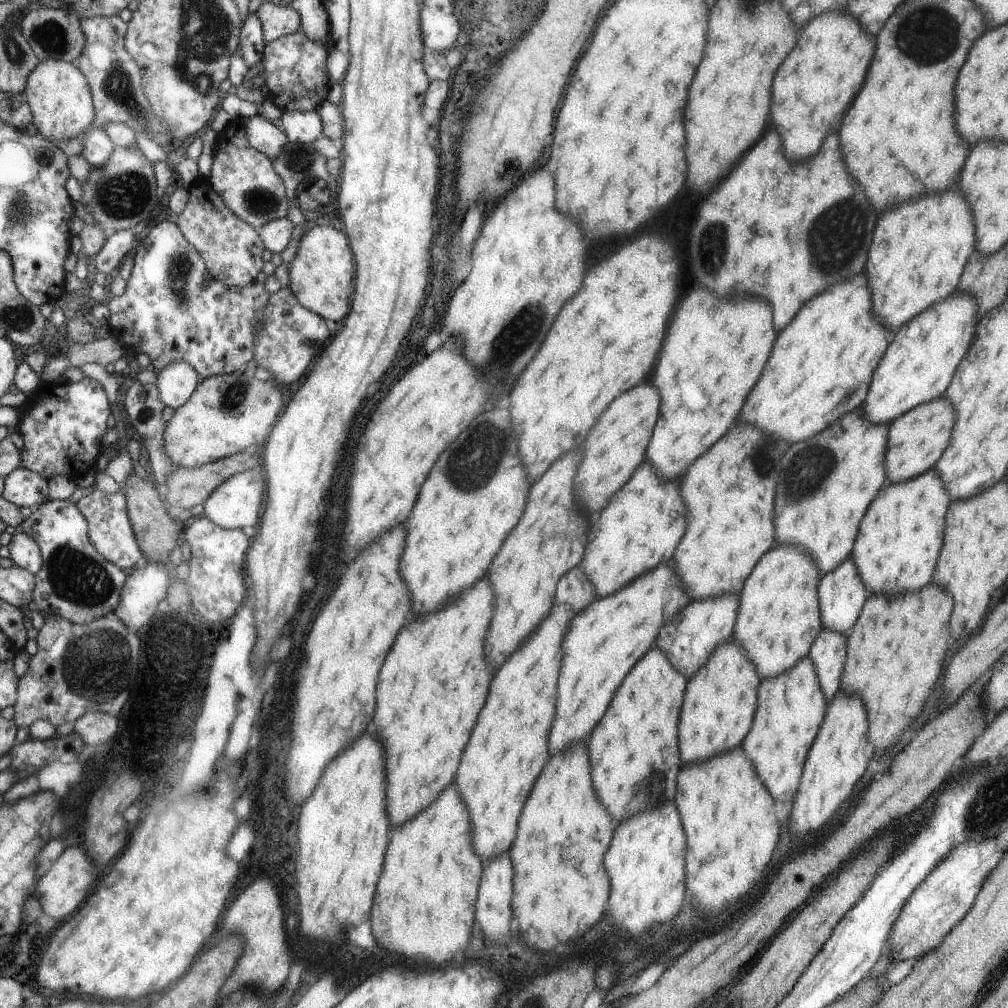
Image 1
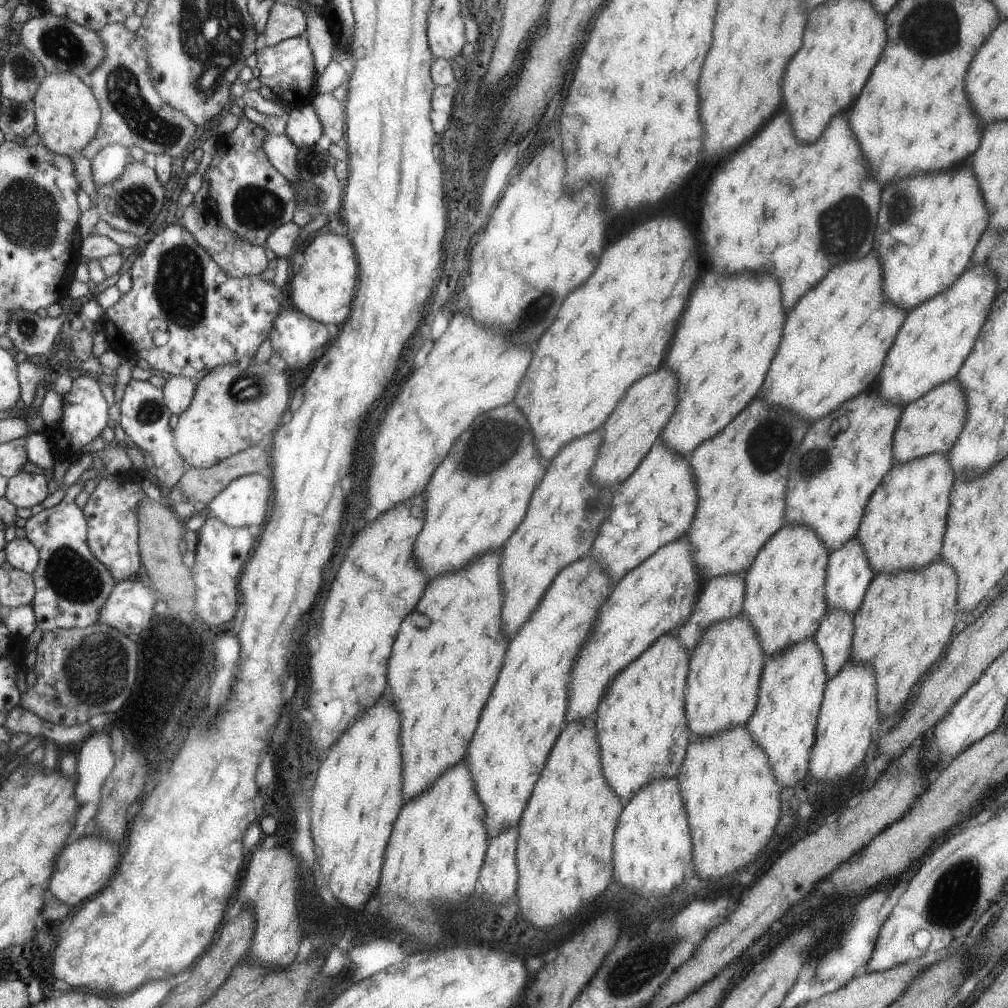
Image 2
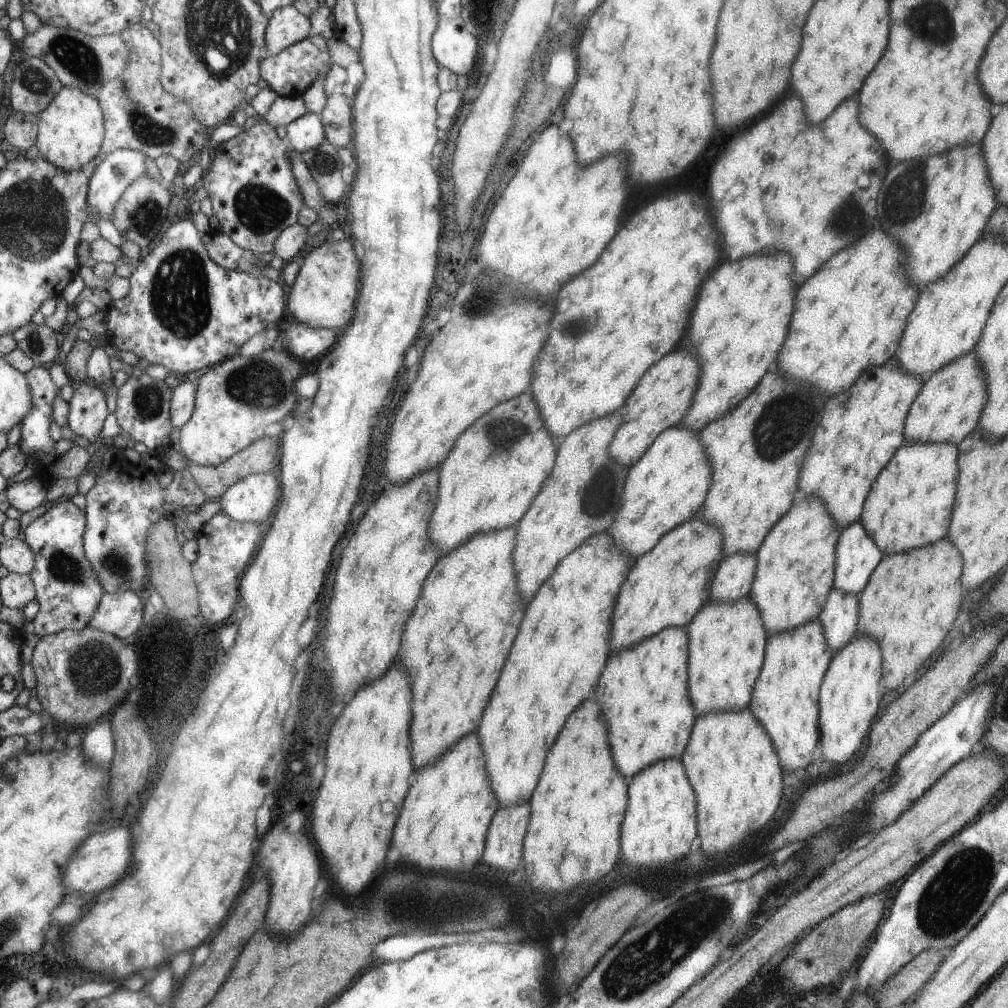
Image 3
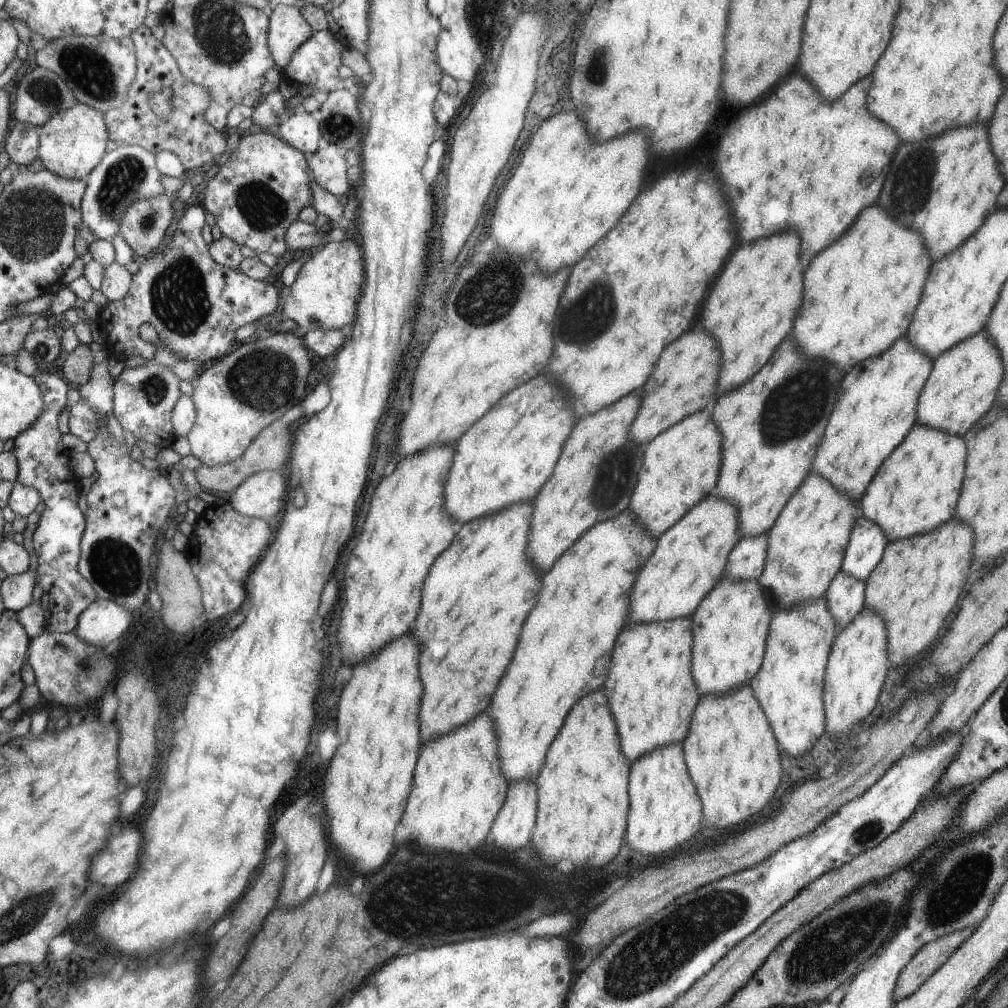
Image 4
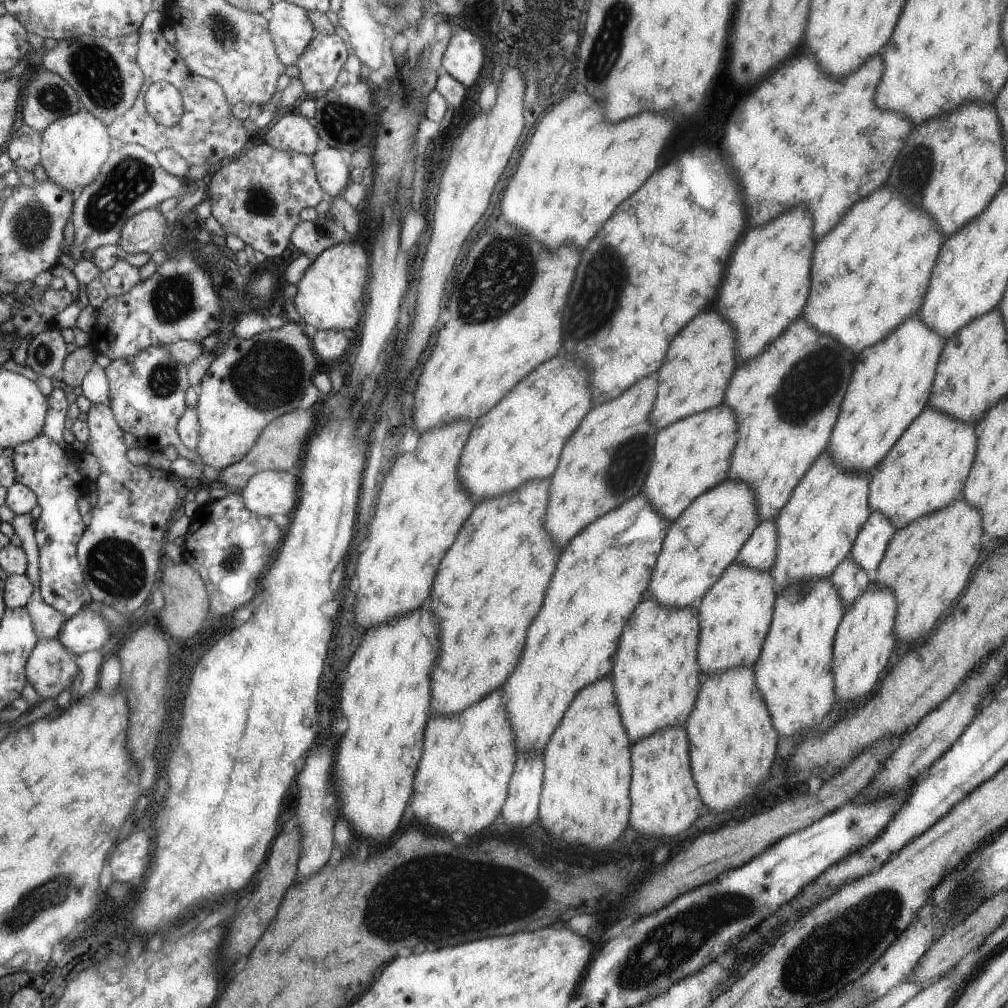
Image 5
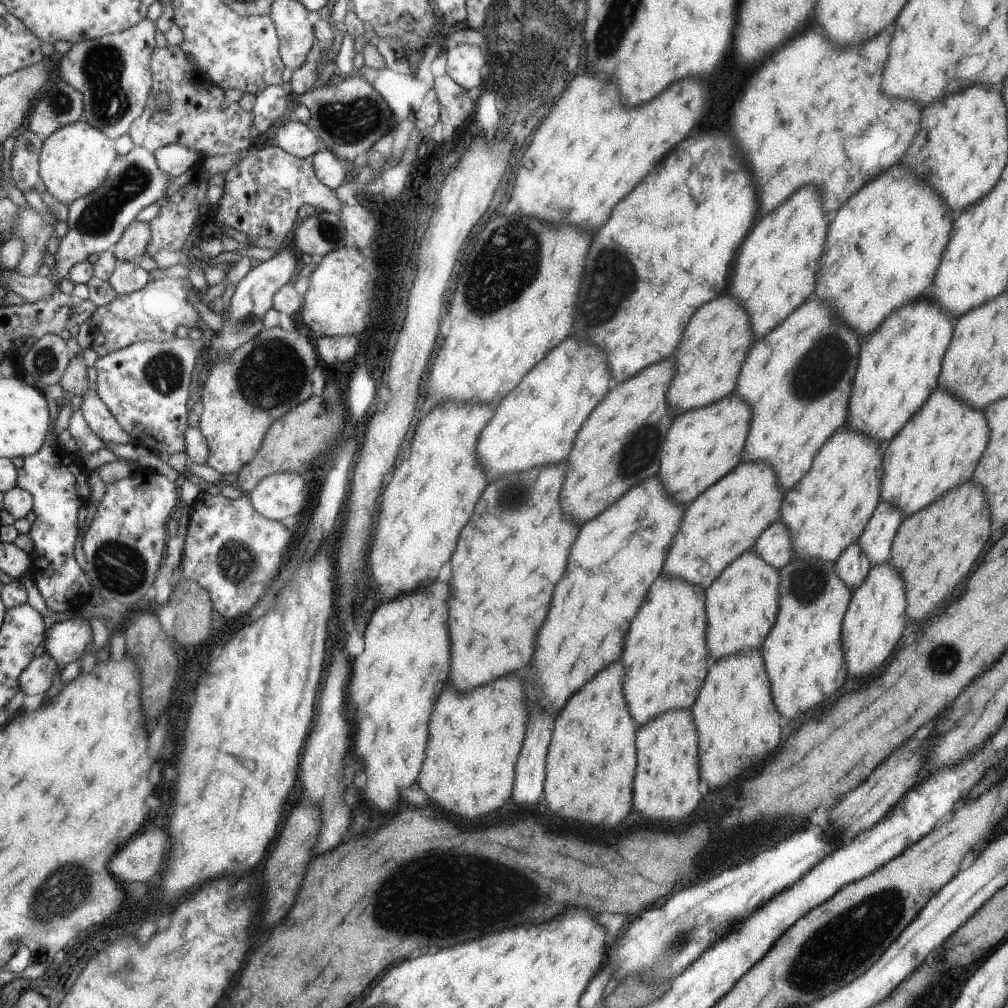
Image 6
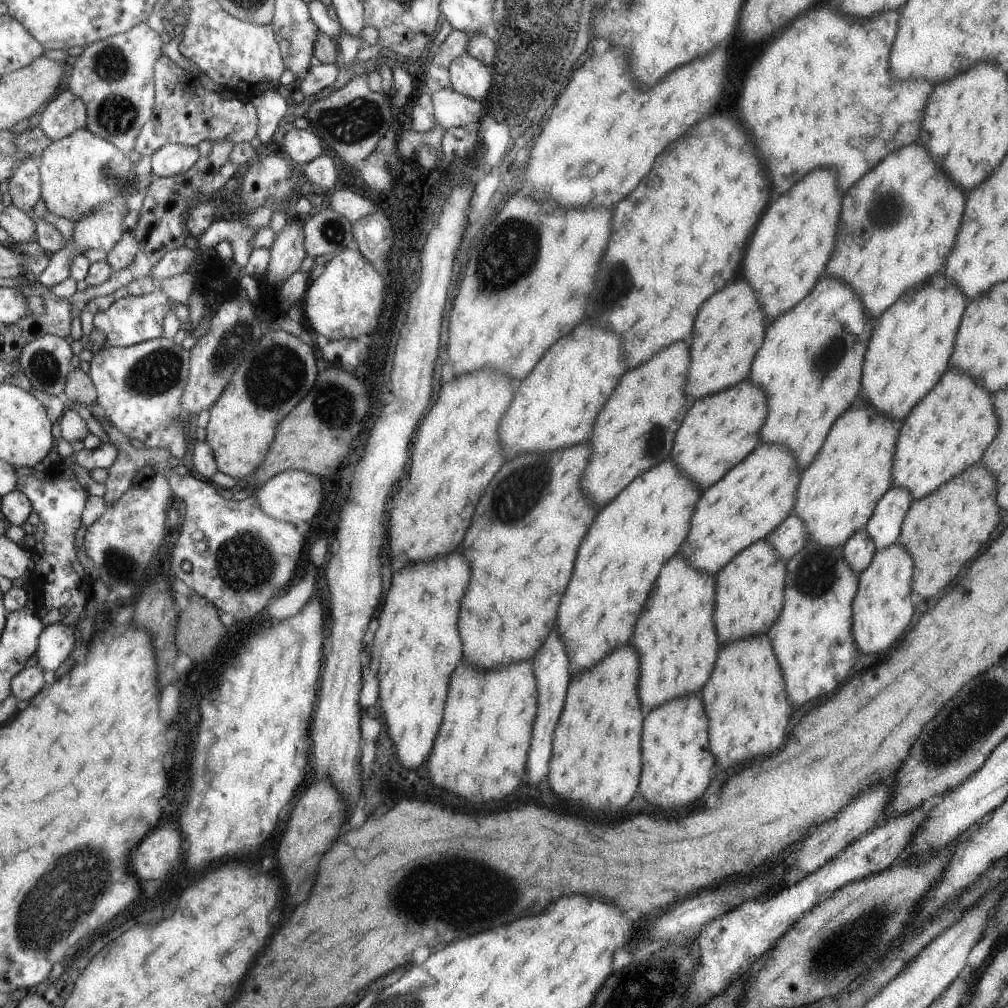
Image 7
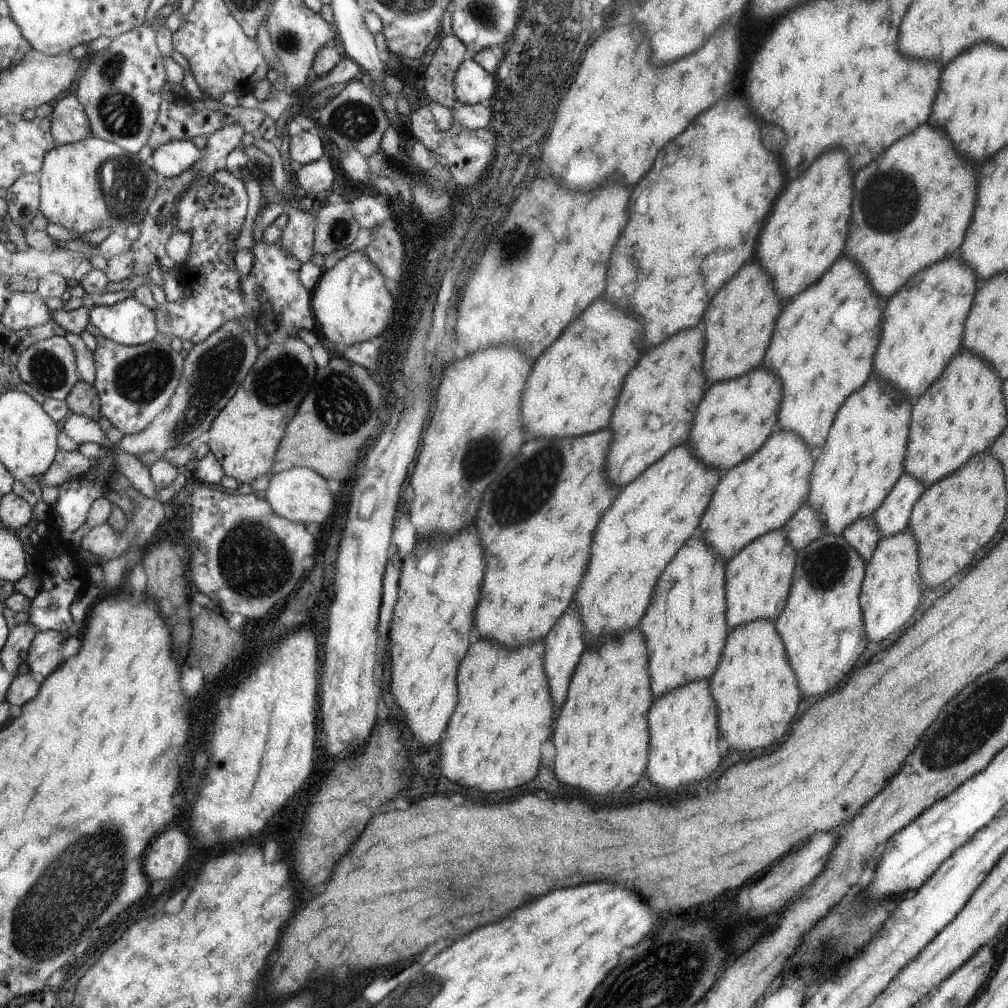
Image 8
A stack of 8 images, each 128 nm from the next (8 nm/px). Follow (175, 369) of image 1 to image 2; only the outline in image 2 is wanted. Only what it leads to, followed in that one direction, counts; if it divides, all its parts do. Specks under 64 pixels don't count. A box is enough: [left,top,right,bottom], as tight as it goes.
[162,375,197,416]

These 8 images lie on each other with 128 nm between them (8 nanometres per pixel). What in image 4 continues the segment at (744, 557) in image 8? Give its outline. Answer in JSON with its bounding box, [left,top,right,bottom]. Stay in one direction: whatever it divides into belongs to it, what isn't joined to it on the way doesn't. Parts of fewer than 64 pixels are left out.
[692,577,769,693]

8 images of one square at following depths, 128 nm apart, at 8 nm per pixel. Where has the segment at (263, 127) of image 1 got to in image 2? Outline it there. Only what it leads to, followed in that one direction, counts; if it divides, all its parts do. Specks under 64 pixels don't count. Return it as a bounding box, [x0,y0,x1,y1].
[263,130,299,186]

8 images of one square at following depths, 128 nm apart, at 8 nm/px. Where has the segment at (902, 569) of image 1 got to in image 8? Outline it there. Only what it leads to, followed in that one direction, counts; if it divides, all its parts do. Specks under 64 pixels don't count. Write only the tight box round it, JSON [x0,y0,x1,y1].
[904,348,1007,484]

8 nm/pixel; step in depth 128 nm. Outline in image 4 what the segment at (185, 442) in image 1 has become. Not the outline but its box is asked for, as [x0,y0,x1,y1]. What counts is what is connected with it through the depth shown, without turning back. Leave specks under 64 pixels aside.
[185,330,311,467]

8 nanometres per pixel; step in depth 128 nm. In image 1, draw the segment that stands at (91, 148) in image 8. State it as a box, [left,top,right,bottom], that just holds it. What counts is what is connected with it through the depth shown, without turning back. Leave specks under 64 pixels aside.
[24,60,96,144]

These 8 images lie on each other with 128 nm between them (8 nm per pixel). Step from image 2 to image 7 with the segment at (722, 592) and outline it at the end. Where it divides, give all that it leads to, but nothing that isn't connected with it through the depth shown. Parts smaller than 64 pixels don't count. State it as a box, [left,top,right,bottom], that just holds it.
[765,514,807,560]

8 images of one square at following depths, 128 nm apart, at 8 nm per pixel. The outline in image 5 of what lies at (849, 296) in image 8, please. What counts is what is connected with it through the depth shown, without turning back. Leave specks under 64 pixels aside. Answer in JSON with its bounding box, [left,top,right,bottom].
[723,317,853,522]

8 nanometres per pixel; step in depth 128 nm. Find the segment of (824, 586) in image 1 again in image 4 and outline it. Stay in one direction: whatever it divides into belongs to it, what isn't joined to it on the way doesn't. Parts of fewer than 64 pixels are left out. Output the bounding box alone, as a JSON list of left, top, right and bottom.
[841,518,888,582]

